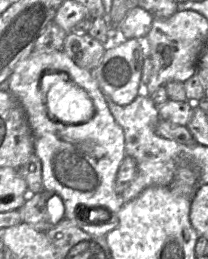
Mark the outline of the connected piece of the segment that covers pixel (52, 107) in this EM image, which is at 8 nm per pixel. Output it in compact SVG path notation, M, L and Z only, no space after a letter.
M68 78L48 82L46 104L50 117L65 124L80 124L94 114L90 96Z

